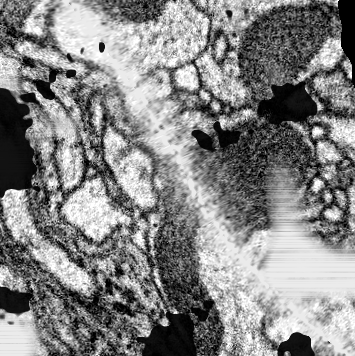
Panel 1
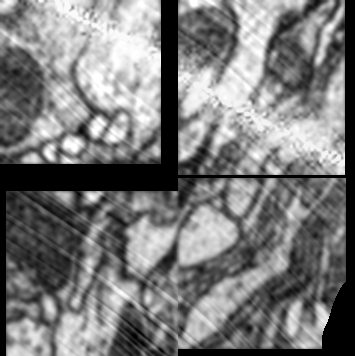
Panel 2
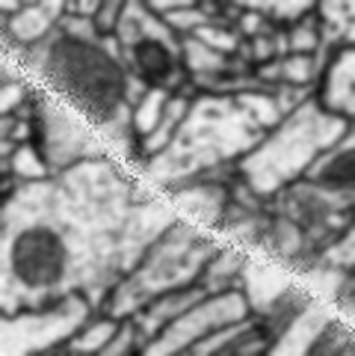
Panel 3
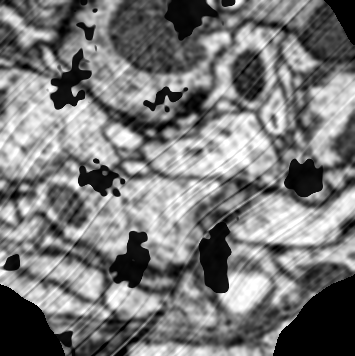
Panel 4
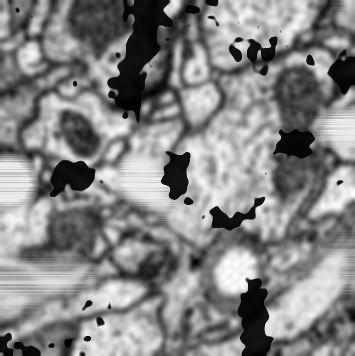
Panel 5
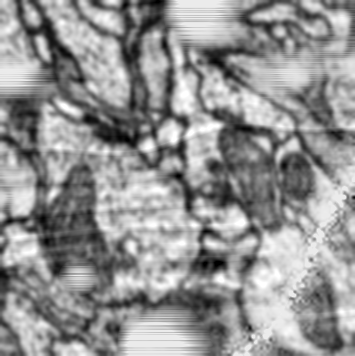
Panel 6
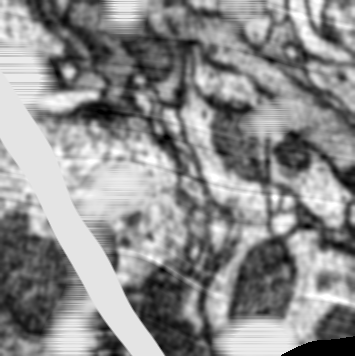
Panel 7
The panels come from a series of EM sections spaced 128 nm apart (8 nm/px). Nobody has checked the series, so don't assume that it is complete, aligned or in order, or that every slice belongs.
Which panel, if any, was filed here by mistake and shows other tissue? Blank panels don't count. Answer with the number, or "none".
none

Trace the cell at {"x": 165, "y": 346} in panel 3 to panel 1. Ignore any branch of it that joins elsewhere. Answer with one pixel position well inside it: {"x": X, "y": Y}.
{"x": 69, "y": 153}

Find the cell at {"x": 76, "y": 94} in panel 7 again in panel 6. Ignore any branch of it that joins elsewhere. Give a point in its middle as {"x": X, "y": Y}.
{"x": 70, "y": 109}

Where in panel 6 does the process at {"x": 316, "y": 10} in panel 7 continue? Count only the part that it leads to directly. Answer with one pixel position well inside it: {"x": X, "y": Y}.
{"x": 339, "y": 48}

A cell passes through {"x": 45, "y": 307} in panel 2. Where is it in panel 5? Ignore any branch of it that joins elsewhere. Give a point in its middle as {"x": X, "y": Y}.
{"x": 129, "y": 255}

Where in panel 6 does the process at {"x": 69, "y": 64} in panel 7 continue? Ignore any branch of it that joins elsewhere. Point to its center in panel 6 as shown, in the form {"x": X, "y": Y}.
{"x": 42, "y": 42}

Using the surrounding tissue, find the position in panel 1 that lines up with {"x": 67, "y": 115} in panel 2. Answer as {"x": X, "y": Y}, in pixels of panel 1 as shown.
{"x": 208, "y": 74}

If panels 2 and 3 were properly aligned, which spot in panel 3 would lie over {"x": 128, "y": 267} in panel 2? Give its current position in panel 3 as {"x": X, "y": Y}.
{"x": 261, "y": 165}

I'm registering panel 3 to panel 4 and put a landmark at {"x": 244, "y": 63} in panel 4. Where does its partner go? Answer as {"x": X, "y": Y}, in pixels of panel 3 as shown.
{"x": 143, "y": 54}

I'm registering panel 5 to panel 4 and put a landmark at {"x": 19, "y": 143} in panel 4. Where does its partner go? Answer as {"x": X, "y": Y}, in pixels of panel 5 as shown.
{"x": 283, "y": 22}

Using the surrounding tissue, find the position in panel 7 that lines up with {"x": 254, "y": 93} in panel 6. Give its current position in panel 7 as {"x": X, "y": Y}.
{"x": 242, "y": 70}

